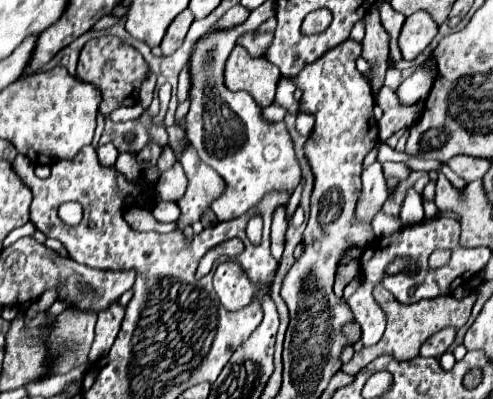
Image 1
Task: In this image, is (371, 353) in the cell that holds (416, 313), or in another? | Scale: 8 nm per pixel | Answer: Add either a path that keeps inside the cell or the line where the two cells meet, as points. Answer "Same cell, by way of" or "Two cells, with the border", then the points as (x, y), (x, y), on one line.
Same cell, by way of (395, 345), (389, 346)

